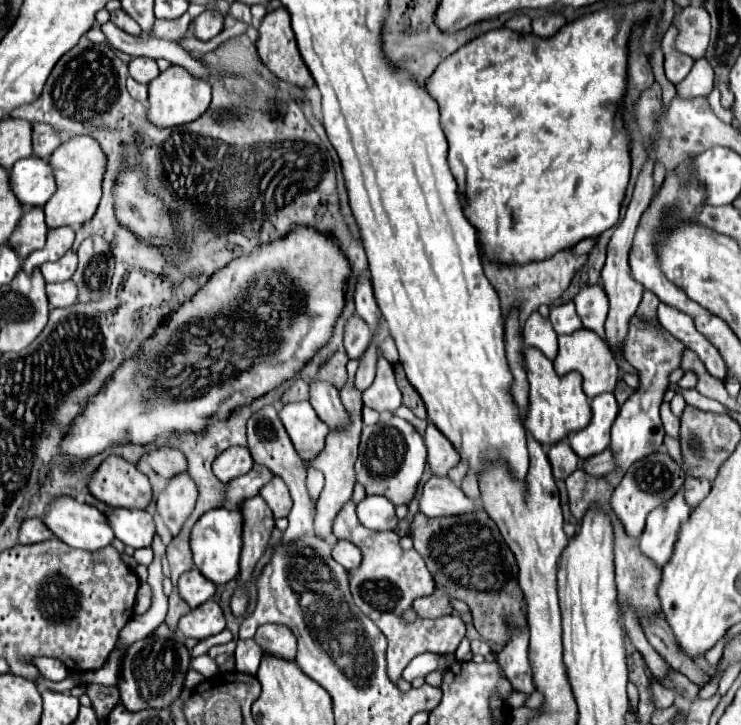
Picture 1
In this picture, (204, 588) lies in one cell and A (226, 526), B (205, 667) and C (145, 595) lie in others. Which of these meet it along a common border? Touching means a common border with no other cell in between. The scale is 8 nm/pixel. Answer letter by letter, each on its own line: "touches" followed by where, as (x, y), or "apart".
A: touches (205, 576)
B: apart
C: apart

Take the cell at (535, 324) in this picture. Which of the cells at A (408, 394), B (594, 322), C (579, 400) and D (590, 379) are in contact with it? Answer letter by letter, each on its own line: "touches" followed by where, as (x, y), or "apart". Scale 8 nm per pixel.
A: apart
B: apart
C: touches (539, 350)
D: touches (558, 347)

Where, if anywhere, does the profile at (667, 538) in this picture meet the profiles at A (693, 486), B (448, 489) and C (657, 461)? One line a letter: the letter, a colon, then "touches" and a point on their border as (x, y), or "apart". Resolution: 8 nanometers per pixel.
A: touches (685, 501)
B: apart
C: touches (655, 509)

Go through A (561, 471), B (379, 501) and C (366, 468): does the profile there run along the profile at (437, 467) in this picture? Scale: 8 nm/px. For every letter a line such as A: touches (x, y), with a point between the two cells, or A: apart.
A: apart
B: apart
C: touches (426, 447)

